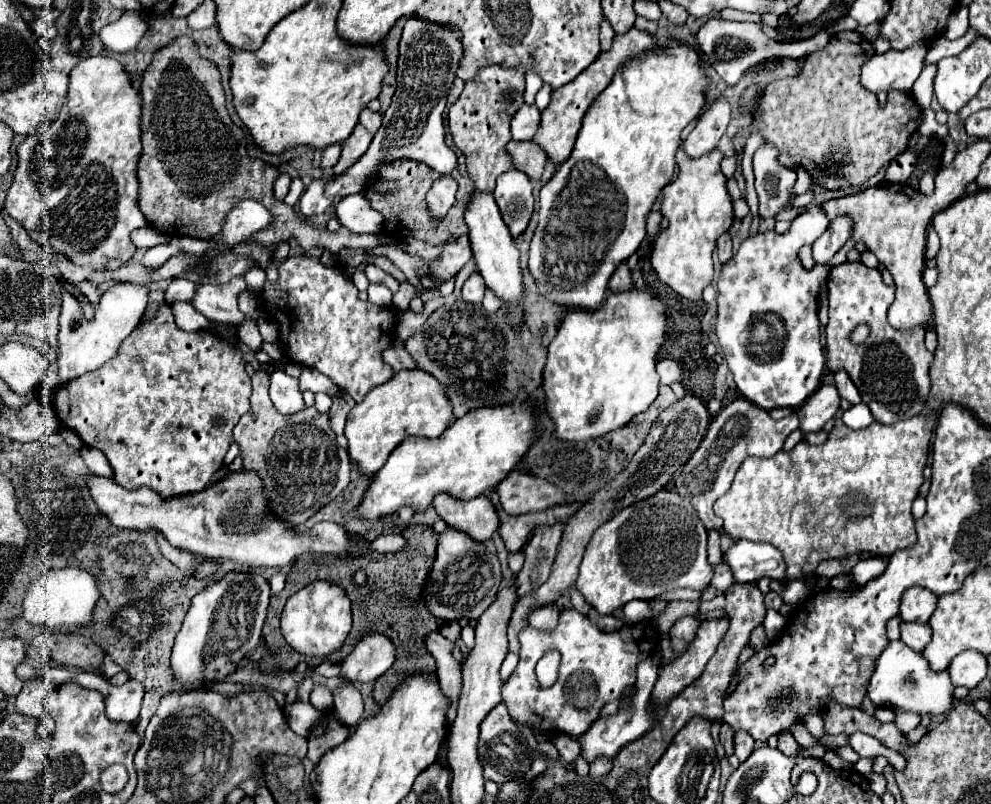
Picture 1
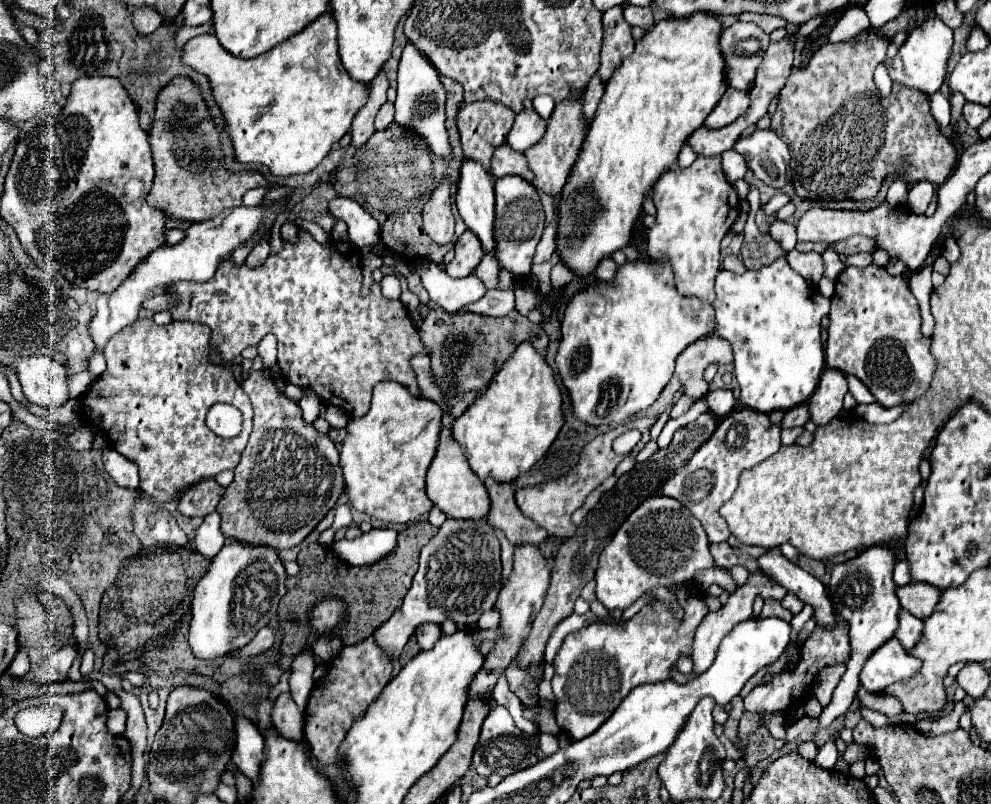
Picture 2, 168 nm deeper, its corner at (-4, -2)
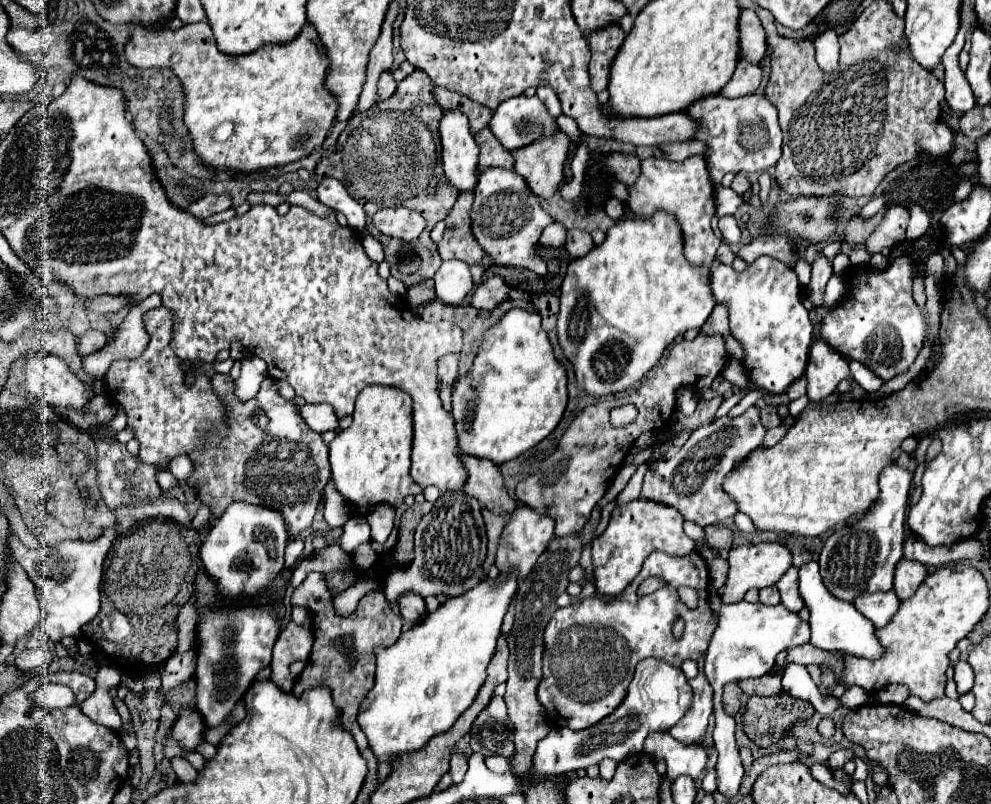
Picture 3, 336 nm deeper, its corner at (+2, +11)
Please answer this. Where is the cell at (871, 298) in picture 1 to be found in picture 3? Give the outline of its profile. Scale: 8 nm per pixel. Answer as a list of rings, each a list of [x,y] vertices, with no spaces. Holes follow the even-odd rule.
[[[897,257],[883,271],[873,271],[869,267],[851,267],[845,273],[849,283],[849,299],[845,305],[833,309],[825,315],[821,325],[821,339],[825,339],[835,351],[847,359],[861,361],[883,381],[903,373],[911,367],[923,345],[923,317],[913,301],[911,283],[911,259]]]

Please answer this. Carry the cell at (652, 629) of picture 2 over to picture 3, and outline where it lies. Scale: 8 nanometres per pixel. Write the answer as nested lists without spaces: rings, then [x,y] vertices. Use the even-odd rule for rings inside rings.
[[[653,551],[645,559],[637,579],[617,599],[601,601],[591,597],[557,609],[545,629],[543,679],[537,689],[539,703],[545,707],[549,723],[553,727],[583,731],[611,715],[627,695],[635,665],[647,657],[657,657],[681,667],[683,661],[697,661],[705,655],[717,627],[707,603],[707,583],[707,563],[699,553],[675,557],[665,555],[665,551]],[[647,577],[659,577],[665,585],[639,599],[637,587]],[[683,585],[697,589],[699,605],[695,609],[689,609],[679,599],[677,589]],[[677,617],[685,617],[685,635],[681,639],[673,637]]]

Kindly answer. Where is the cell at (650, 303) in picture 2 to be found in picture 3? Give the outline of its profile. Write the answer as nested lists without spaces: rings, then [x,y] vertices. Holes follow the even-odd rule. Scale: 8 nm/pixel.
[[[659,211],[657,215],[649,217],[649,219],[633,219],[633,221],[619,221],[613,227],[607,229],[605,241],[597,247],[593,247],[593,251],[589,251],[589,255],[573,259],[567,275],[563,279],[561,285],[561,309],[559,309],[559,317],[557,317],[557,333],[559,333],[559,343],[565,351],[565,357],[573,363],[575,367],[575,375],[579,385],[593,397],[601,397],[601,395],[609,395],[609,393],[617,393],[617,391],[625,391],[629,387],[633,387],[637,381],[641,381],[641,377],[661,359],[663,351],[669,347],[669,343],[677,337],[683,335],[689,327],[701,327],[707,317],[711,315],[713,307],[715,307],[715,299],[713,299],[713,291],[709,291],[709,271],[707,267],[693,267],[685,255],[683,255],[683,235],[681,235],[681,227],[677,223],[677,219],[673,219],[673,215]]]

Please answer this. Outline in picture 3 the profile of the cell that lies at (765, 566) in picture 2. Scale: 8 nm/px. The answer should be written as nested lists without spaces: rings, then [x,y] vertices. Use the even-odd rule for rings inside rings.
[[[811,561],[801,567],[799,591],[807,609],[811,611],[809,625],[811,625],[811,643],[815,647],[827,651],[843,651],[865,659],[879,659],[883,655],[883,647],[877,643],[875,637],[875,625],[867,617],[863,617],[851,603],[841,603],[841,599],[833,599],[833,595],[825,589],[821,581],[817,561]]]

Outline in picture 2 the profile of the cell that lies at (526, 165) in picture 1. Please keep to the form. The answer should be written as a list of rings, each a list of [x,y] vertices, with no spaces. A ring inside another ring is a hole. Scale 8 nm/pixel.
[[[503,144],[503,146],[499,146],[499,148],[495,150],[493,162],[491,162],[491,174],[493,174],[495,178],[507,176],[507,174],[517,174],[517,176],[525,178],[527,182],[535,180],[535,174],[527,168],[525,154],[511,150],[509,144]]]

